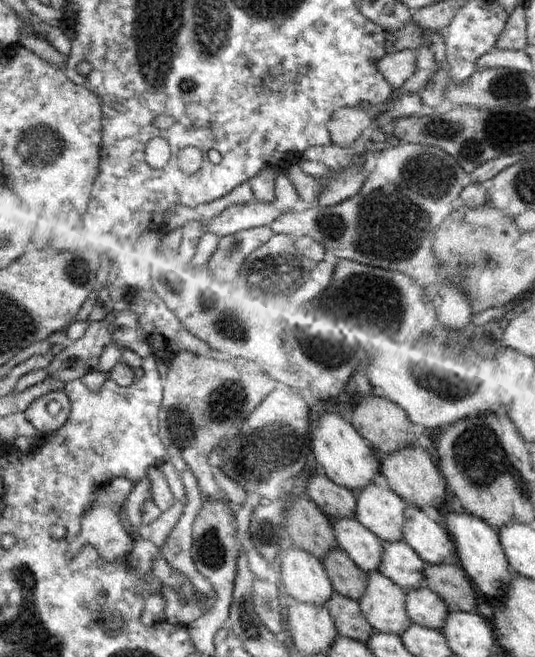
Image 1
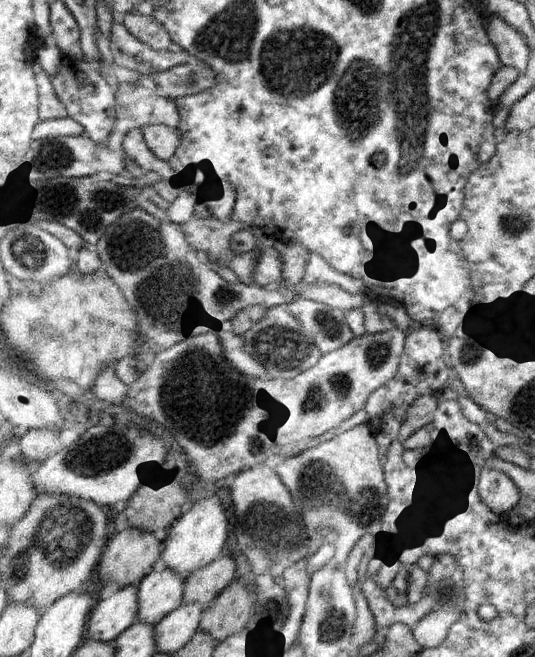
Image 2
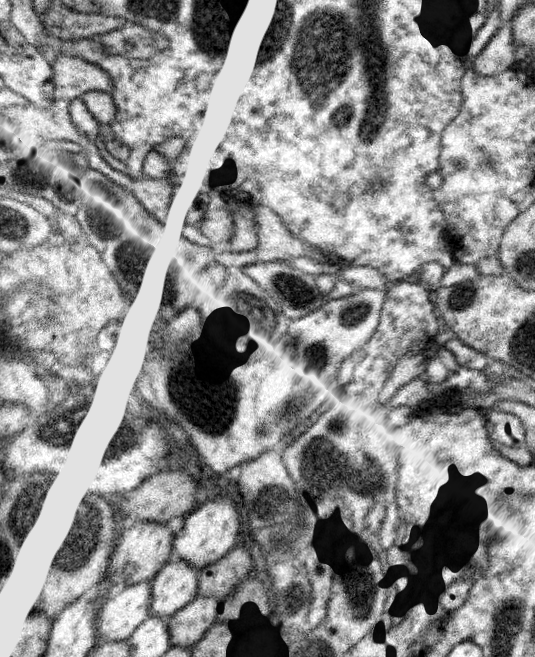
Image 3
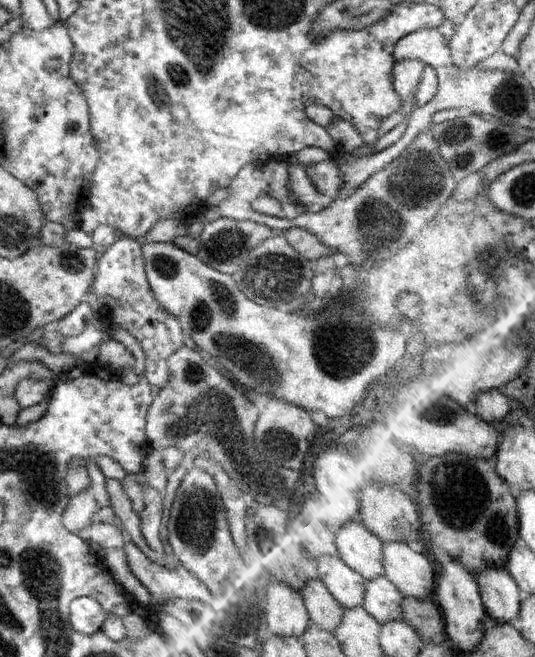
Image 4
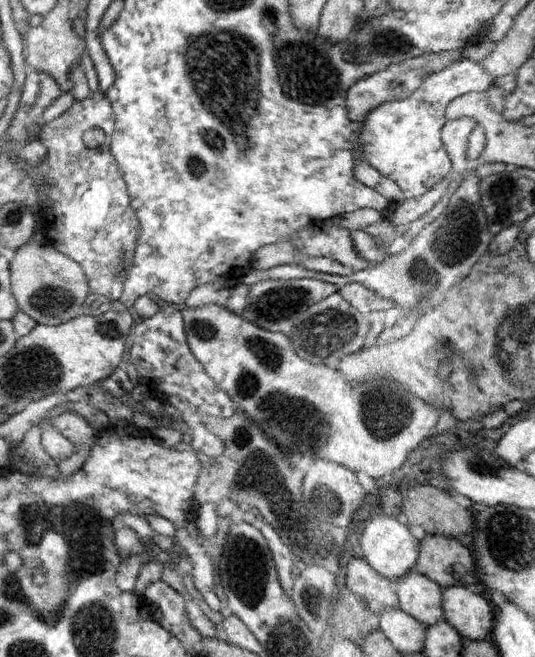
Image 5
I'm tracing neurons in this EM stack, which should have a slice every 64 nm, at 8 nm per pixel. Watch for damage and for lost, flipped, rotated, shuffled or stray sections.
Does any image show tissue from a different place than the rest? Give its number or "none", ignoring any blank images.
none

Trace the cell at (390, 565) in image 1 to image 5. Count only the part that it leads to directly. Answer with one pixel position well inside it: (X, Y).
(440, 647)

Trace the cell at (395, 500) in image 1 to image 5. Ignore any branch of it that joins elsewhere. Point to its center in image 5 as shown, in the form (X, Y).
(420, 598)

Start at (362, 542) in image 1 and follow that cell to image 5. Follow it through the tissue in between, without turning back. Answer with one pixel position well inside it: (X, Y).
(407, 636)

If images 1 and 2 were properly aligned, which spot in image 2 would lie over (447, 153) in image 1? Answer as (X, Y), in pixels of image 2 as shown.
(114, 224)

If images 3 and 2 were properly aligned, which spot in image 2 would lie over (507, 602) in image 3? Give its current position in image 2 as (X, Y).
(482, 647)

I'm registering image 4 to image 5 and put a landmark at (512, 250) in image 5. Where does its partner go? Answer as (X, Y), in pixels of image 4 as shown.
(476, 194)

